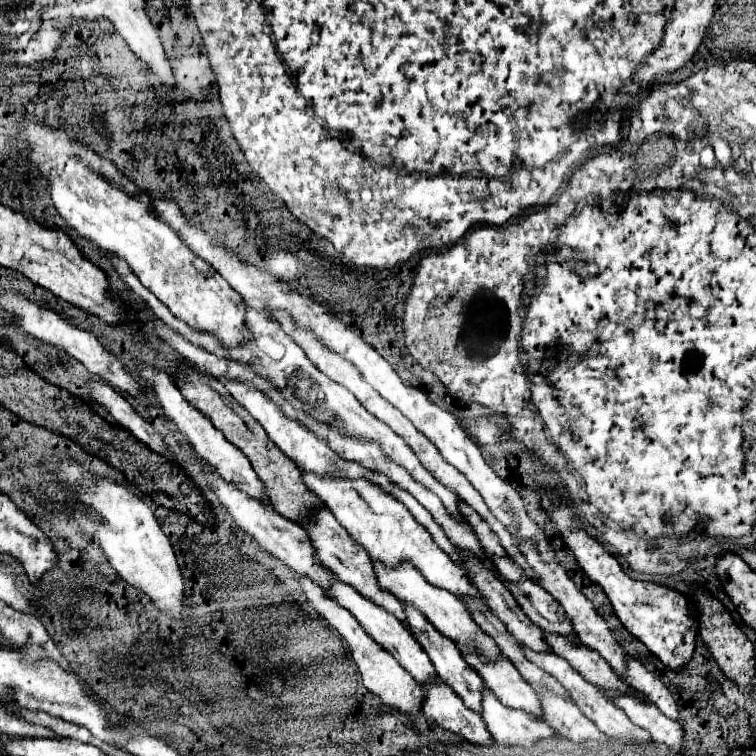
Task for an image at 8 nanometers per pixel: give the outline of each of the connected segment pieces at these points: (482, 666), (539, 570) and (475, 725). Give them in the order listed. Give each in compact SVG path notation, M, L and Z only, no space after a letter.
M463 654L463 658L481 674L487 688L497 696L501 704L525 710L527 714L543 720L543 706L537 698L537 692L509 660L499 658L497 662L487 662L479 654Z
M519 542L519 548L521 548L523 556L527 558L527 562L531 564L533 574L539 578L539 580L537 580L539 586L543 586L543 588L565 608L565 614L567 614L567 616L571 618L571 622L573 622L573 630L579 634L579 638L583 638L581 642L583 642L585 646L597 650L615 670L625 670L625 650L623 650L623 646L615 640L615 636L611 634L611 630L609 630L607 622L603 620L603 616L599 616L597 610L595 610L595 606L581 594L581 590L579 590L577 584L571 580L571 576L565 572L565 568L559 566L559 564L551 564L551 562L545 564L545 562L539 558L537 550L535 550L529 542Z
M437 682L423 684L423 690L427 694L423 714L439 728L453 732L471 744L491 746L495 742L493 736L489 736L483 718L477 712L467 710L451 686L445 686L445 682Z

